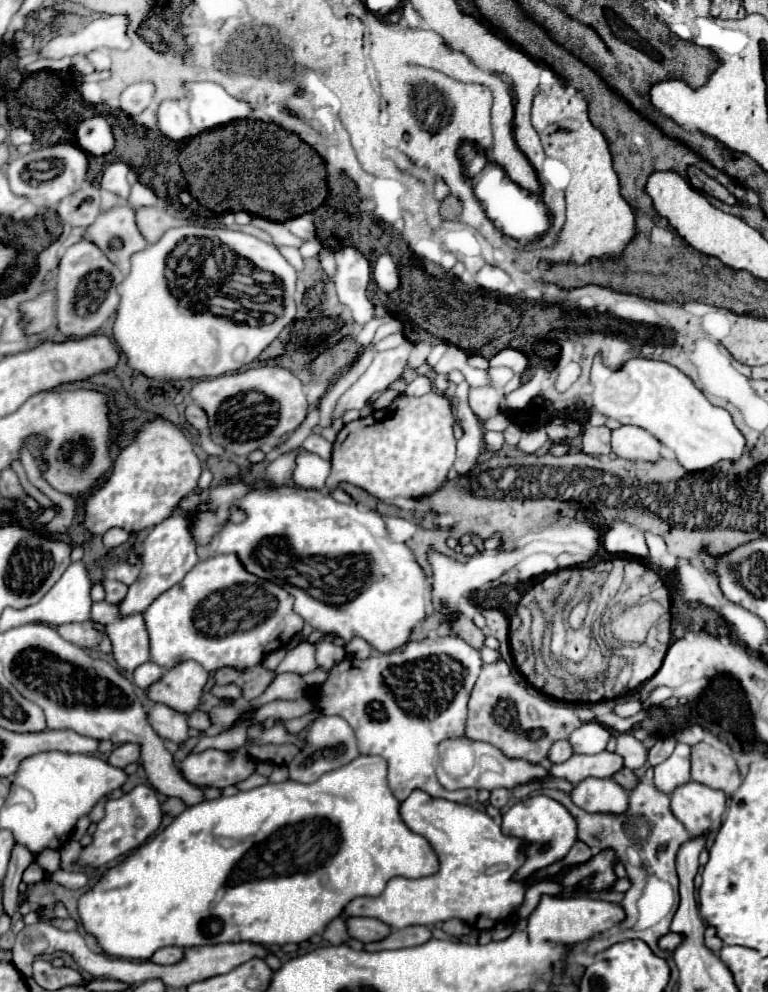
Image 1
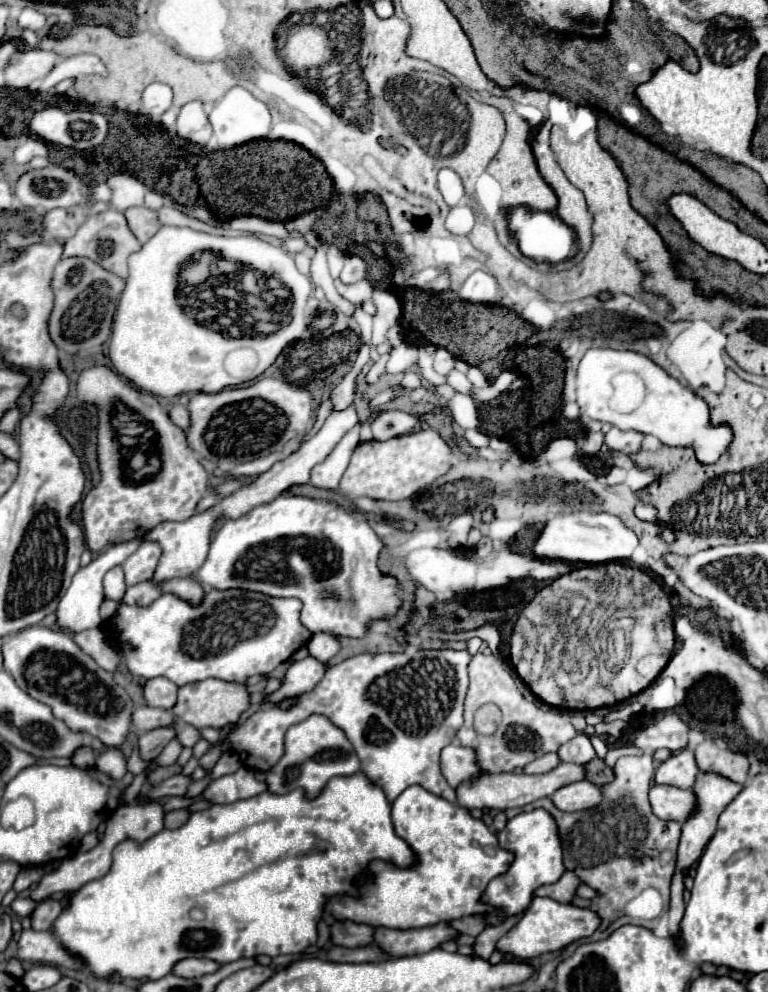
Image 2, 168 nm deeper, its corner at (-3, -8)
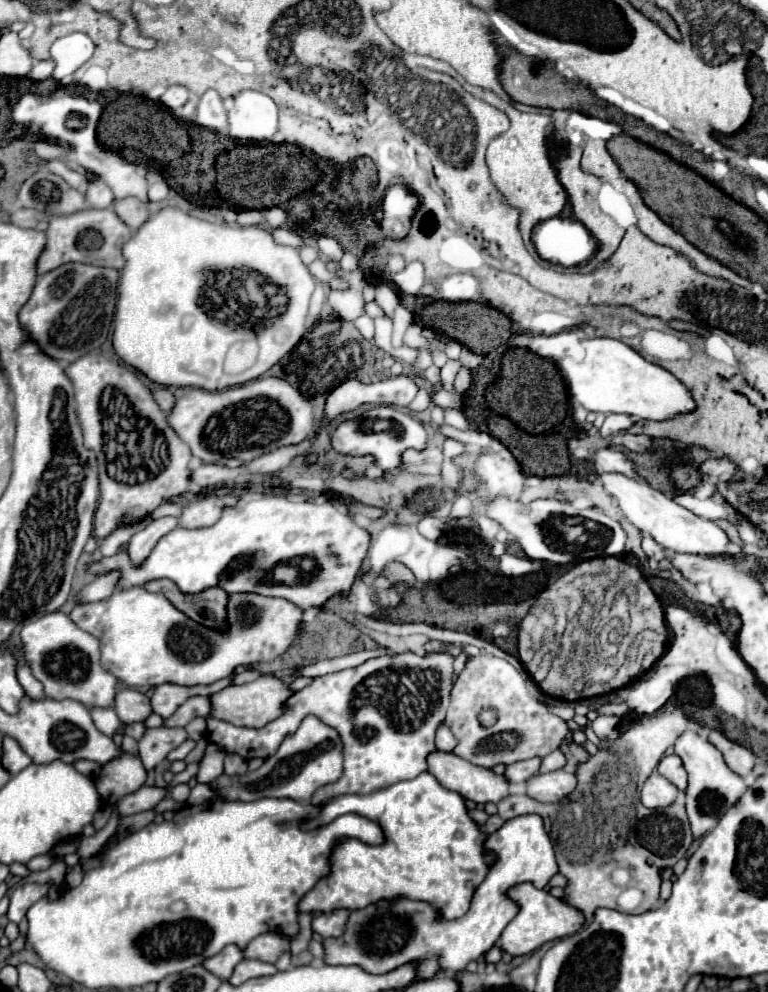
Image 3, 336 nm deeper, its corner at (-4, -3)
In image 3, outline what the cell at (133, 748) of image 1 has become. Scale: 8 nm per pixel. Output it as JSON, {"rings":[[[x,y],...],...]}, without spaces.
{"rings":[[[191,696],[187,698],[171,718],[165,720],[165,726],[185,726],[193,718],[207,716],[211,712],[211,698],[209,696]]]}

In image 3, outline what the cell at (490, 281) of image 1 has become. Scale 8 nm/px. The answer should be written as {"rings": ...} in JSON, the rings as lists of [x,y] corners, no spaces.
{"rings":[[[451,274],[439,284],[439,296],[447,302],[469,302],[479,294],[479,284],[471,274]]]}

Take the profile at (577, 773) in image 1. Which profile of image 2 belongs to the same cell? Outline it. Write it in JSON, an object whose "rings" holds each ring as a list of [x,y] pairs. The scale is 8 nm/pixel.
{"rings":[[[560,763],[558,767],[554,767],[548,773],[542,775],[518,775],[518,773],[484,773],[480,775],[476,781],[468,783],[468,785],[460,785],[456,789],[458,795],[458,805],[466,807],[466,809],[510,809],[510,807],[524,807],[532,801],[544,799],[544,797],[552,797],[562,785],[570,785],[574,781],[582,781],[586,779],[586,767],[584,765],[574,765],[574,763]]]}

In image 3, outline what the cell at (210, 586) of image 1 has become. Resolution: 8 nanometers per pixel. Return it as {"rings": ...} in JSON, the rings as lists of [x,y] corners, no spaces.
{"rings":[[[145,588],[131,590],[115,590],[109,598],[103,598],[93,604],[79,604],[73,608],[69,618],[95,636],[101,644],[101,664],[125,686],[159,686],[159,684],[179,684],[179,686],[195,686],[195,684],[213,684],[231,676],[231,672],[241,664],[251,662],[271,662],[281,656],[297,636],[301,626],[301,610],[283,598],[267,598],[259,594],[231,594],[229,606],[229,630],[215,632],[191,622],[183,612],[179,612],[165,596],[147,592]]]}

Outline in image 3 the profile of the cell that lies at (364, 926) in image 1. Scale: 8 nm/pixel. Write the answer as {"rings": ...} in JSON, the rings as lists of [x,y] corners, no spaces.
{"rings":[[[335,910],[335,912],[325,912],[325,914],[317,914],[311,922],[313,932],[321,934],[323,938],[331,938],[331,936],[341,936],[345,930],[345,922],[347,922],[349,912],[347,910]]]}

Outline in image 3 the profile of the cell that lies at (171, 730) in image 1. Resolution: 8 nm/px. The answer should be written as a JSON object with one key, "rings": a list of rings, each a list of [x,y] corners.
{"rings":[[[123,688],[115,696],[115,712],[125,724],[143,722],[151,714],[151,702],[145,694],[131,688]]]}

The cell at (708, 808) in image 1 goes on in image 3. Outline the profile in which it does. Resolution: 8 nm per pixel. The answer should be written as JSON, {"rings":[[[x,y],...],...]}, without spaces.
{"rings":[[[653,772],[641,788],[641,804],[647,808],[665,808],[677,796],[677,788],[657,772]]]}

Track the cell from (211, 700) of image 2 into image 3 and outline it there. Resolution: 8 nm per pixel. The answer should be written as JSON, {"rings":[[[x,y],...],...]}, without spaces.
{"rings":[[[259,676],[257,680],[243,684],[243,686],[227,686],[219,694],[211,696],[213,710],[211,714],[217,716],[219,720],[241,720],[243,726],[247,728],[263,728],[271,720],[279,718],[287,710],[287,700],[295,694],[289,684],[285,684],[277,676]]]}

